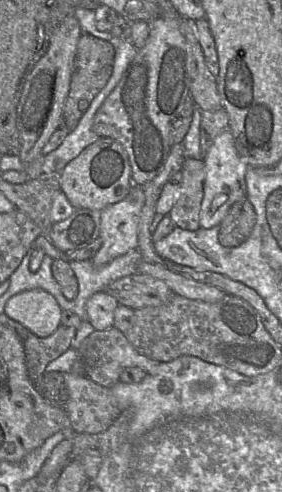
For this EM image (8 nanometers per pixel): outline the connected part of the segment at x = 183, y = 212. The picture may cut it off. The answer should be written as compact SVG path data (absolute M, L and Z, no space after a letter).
M186 158L180 172L182 173L180 190L168 216L176 226L195 231L200 228L199 214L205 179L204 160Z

